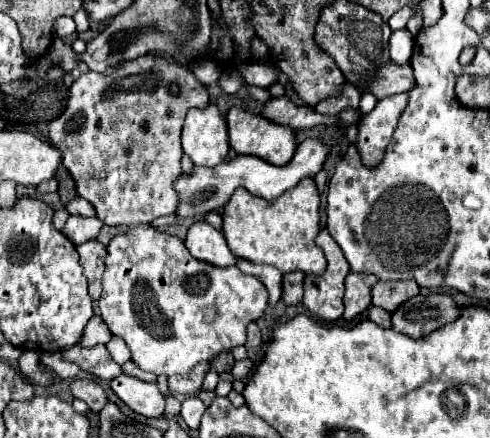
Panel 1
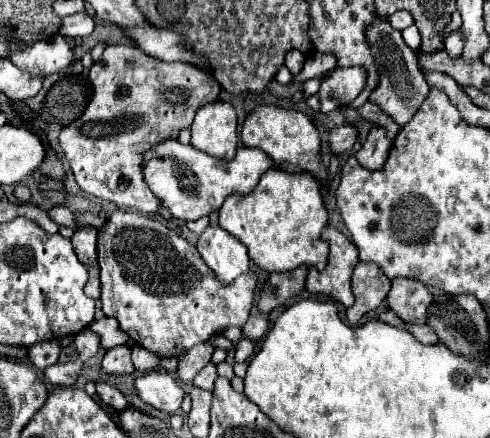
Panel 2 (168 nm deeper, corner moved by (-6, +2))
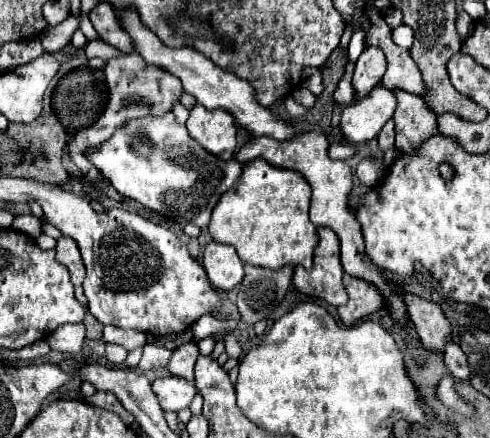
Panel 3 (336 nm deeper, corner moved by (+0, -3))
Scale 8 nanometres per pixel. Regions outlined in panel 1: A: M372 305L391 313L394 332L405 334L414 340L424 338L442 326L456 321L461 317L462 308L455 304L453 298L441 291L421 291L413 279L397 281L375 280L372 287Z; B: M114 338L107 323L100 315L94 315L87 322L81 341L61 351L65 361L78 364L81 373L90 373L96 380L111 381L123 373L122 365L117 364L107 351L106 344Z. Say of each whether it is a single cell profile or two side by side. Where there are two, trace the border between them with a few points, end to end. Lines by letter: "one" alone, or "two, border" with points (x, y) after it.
A: two, border (421, 292), (414, 294), (391, 313)
B: two, border (77, 345), (85, 348), (90, 348), (97, 344), (105, 345)

